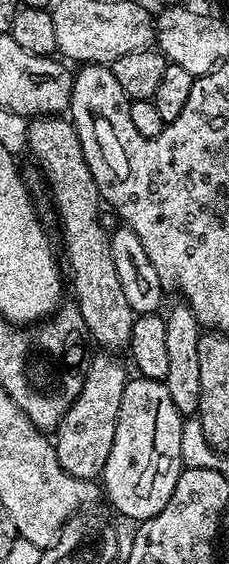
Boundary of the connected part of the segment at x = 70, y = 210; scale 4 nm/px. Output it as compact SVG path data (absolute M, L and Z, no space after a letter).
M42 115L33 118L28 125L28 151L30 155L36 158L38 166L44 170L44 179L48 182L48 187L52 190L52 199L56 202L56 211L60 214L60 227L64 230L64 251L68 254L68 267L72 270L72 283L70 279L70 291L74 296L74 302L77 307L80 308L82 313L82 321L88 326L88 334L93 344L97 343L97 348L103 349L108 353L120 353L127 348L128 343L131 340L130 331L134 329L134 321L136 320L136 312L130 309L130 304L126 302L126 296L122 294L122 284L118 282L118 273L114 270L114 256L110 253L110 241L108 236L110 234L109 228L104 228L104 223L100 220L100 207L102 208L102 200L100 197L100 190L98 185L94 181L94 177L90 173L90 169L86 165L86 157L82 157L82 141L78 141L78 133L76 132L76 126L72 124L71 118L61 117L60 115Z

